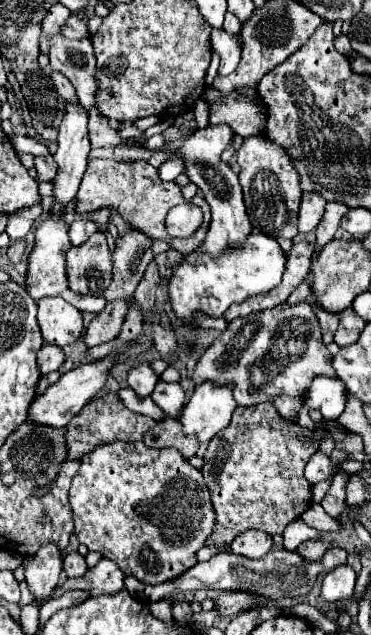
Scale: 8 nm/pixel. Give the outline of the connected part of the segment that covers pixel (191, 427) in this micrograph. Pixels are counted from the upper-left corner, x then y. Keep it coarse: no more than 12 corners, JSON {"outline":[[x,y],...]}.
{"outline":[[232,383],[198,385],[180,417],[208,443],[238,407]]}

